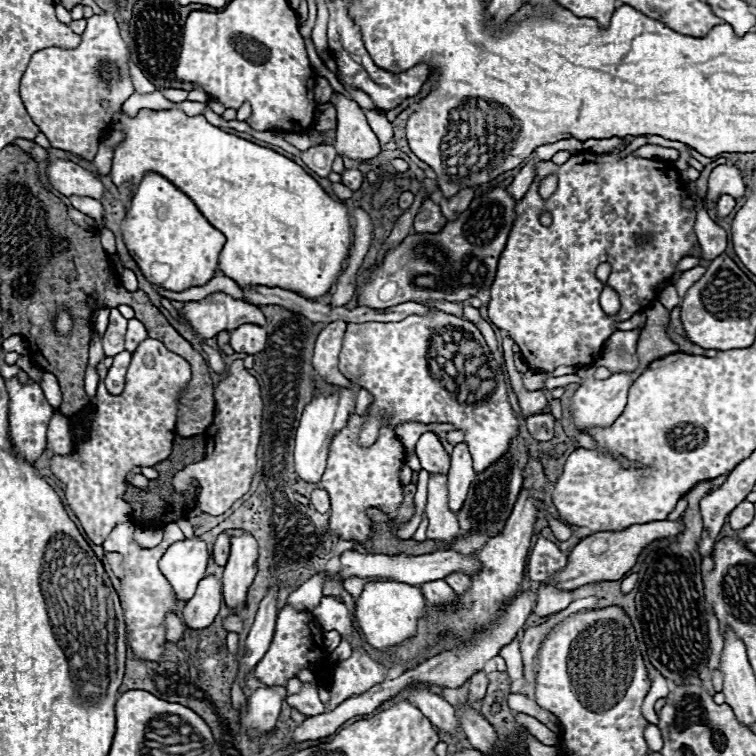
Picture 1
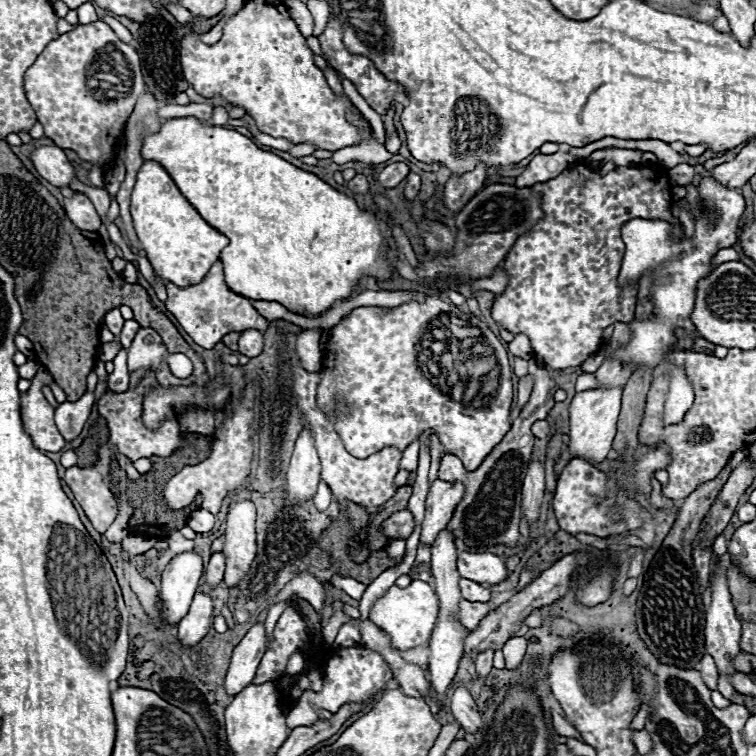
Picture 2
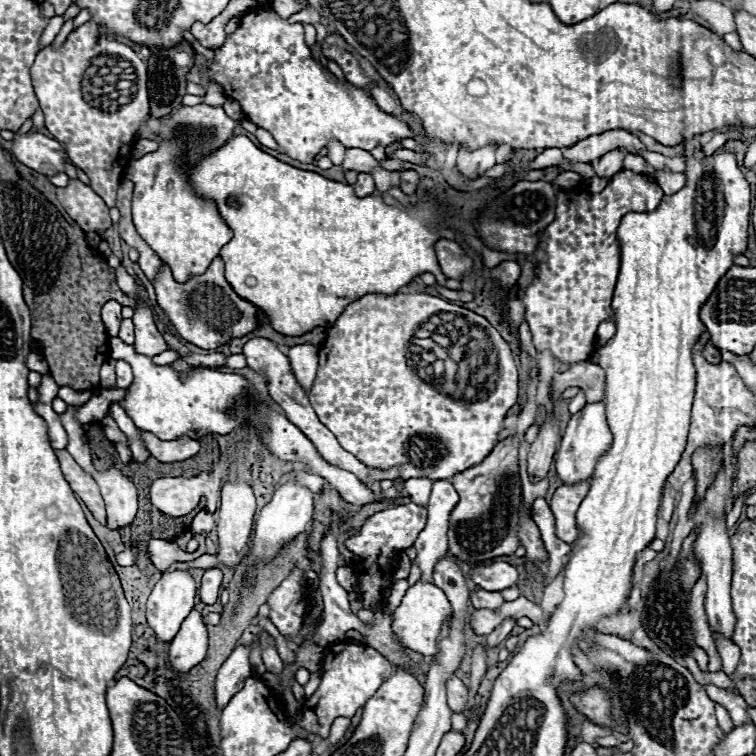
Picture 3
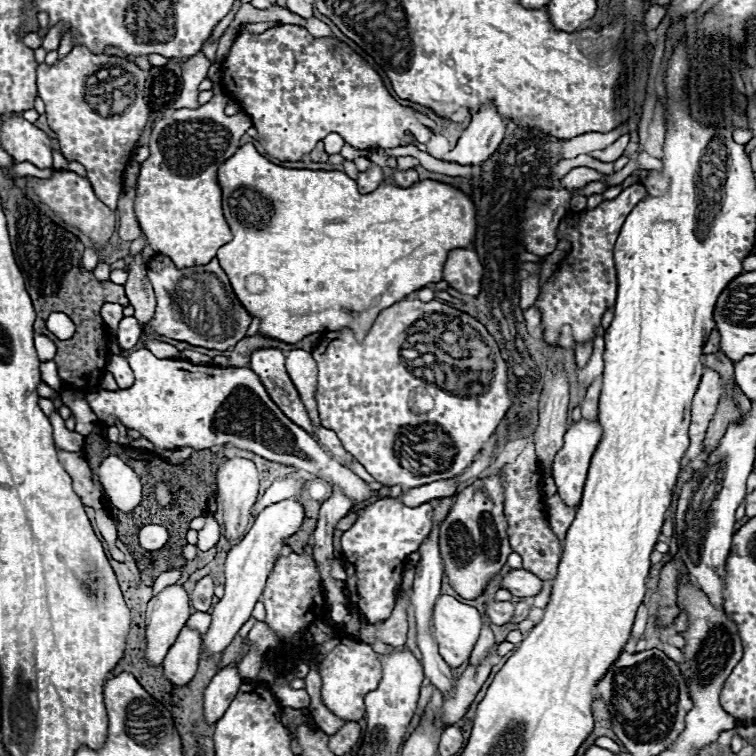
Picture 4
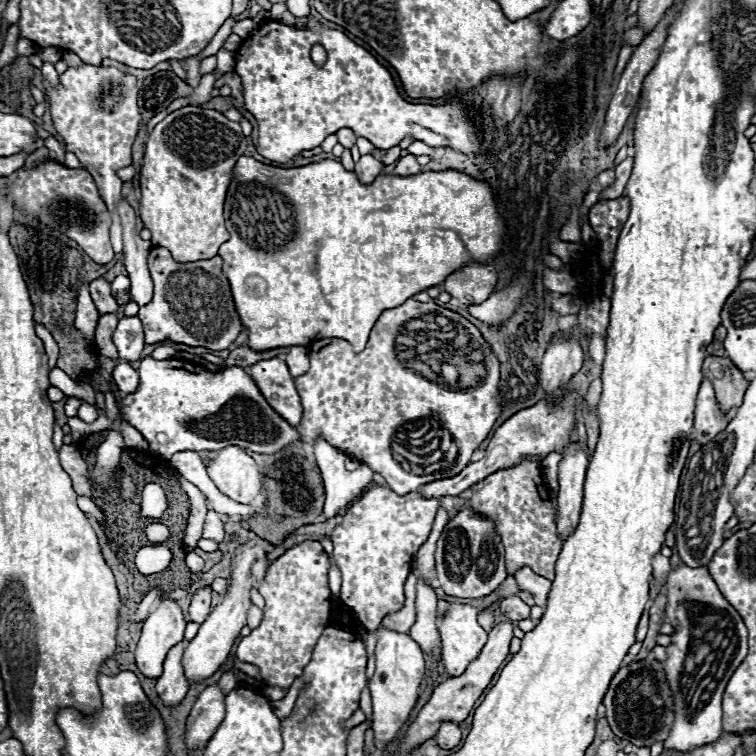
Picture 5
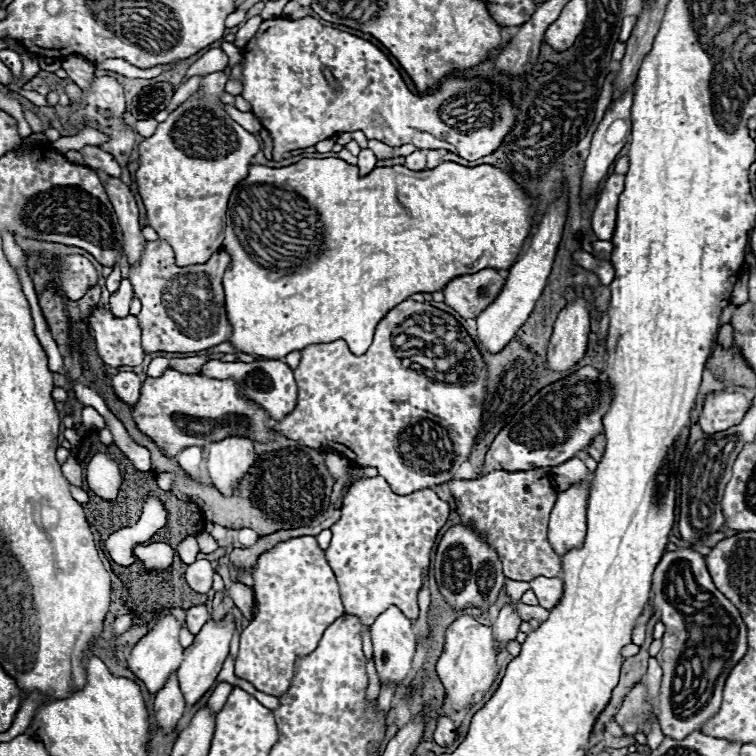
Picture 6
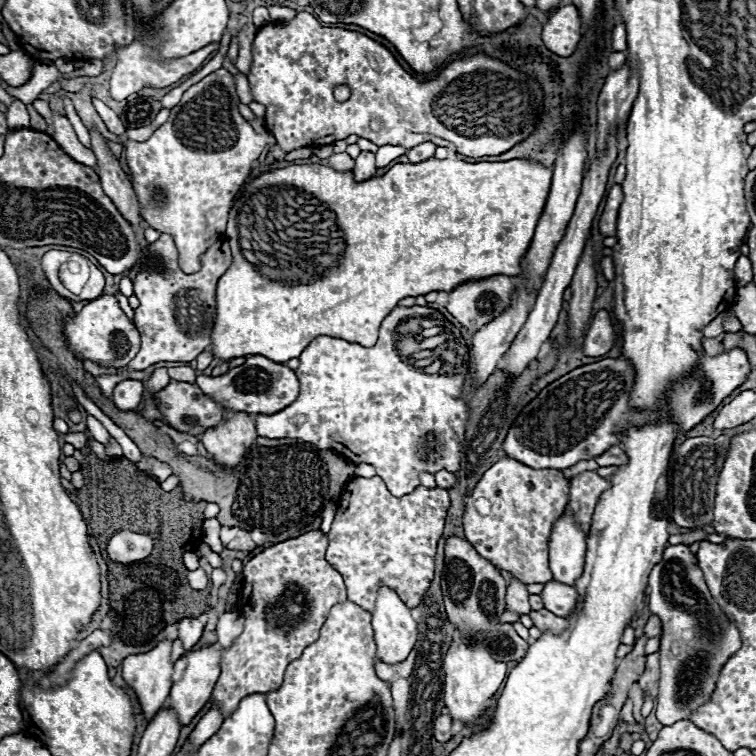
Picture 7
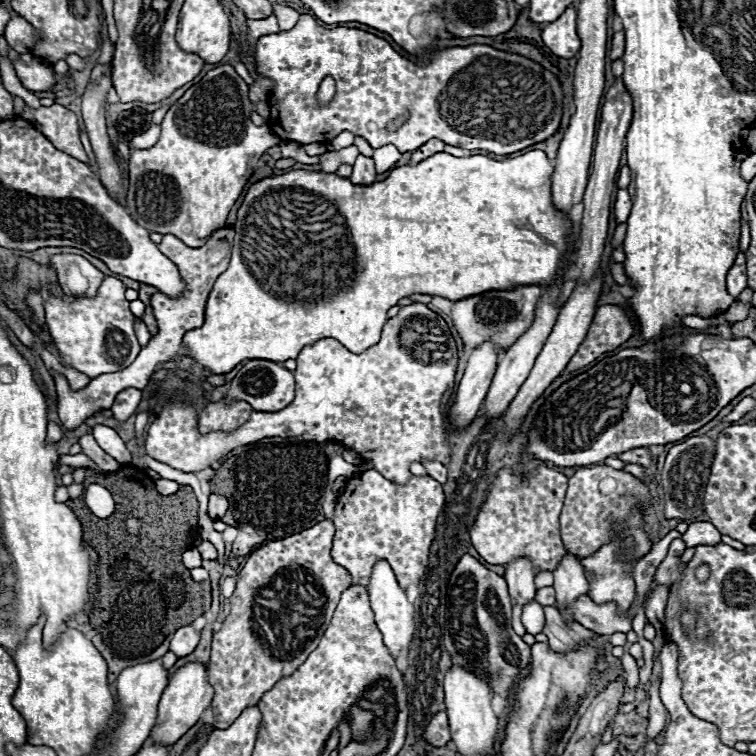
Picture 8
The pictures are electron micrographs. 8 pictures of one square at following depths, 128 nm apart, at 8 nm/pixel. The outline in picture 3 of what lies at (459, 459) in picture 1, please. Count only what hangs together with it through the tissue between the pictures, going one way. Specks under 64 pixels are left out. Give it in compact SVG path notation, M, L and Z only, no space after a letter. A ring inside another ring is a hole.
M434 482L428 502L428 522L414 544L418 550L416 564L422 572L420 580L428 584L432 582L434 566L440 562L440 556L444 556L448 550L448 540L446 540L448 518L456 504L458 504L458 492L454 490L452 482Z

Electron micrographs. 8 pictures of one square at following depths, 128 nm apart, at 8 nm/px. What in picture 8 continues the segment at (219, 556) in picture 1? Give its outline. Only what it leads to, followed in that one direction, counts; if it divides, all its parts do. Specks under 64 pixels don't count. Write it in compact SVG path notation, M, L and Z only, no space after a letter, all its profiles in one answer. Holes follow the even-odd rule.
M184 626L172 634L170 652L174 652L176 658L184 658L190 652L194 652L198 640L200 640L200 634L192 626Z

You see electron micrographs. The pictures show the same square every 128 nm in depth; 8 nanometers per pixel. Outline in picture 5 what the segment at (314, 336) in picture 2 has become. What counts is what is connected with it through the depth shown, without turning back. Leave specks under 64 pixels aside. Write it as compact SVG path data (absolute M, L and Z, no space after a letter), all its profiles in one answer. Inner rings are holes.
M292 346L286 354L286 364L292 376L300 376L308 370L308 350L304 346ZM324 440L316 442L314 456L316 456L316 464L322 470L322 478L326 486L324 518L332 518L340 514L342 508L346 508L372 484L372 470L360 464L354 472L348 472L344 466L346 454L342 454L338 448L330 446Z

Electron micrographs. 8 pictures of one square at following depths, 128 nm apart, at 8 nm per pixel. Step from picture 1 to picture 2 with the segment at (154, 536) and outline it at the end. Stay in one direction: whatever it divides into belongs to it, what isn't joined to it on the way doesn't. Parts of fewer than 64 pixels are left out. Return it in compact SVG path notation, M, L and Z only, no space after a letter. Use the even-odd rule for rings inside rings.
M126 536L122 540L122 550L126 554L126 558L134 558L138 554L148 552L154 546L152 538L142 538L142 536Z

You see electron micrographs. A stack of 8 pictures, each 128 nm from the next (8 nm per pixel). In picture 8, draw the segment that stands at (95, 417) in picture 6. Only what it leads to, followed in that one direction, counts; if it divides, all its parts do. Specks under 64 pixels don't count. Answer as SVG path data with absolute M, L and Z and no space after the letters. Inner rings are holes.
M96 424L92 428L92 434L94 434L98 446L106 454L110 454L112 458L116 458L118 462L128 462L128 448L126 448L126 444L120 440L120 436L112 428L102 426L102 424Z

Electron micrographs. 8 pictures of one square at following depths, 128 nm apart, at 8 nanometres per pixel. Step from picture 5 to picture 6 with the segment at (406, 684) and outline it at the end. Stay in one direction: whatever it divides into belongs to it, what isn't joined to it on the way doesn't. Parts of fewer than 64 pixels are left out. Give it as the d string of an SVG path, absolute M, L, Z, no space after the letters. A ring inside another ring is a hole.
M388 606L370 626L370 636L374 644L374 662L376 662L376 672L380 676L380 682L392 680L394 684L402 684L412 668L412 658L416 650L416 634L412 630L412 622L400 612L400 608Z

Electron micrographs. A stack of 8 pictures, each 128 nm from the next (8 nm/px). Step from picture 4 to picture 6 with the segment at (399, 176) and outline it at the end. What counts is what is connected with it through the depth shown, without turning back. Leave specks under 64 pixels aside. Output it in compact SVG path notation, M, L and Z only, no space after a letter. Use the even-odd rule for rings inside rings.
M416 150L416 152L408 154L404 166L412 168L412 170L424 170L426 168L426 154L422 150Z

